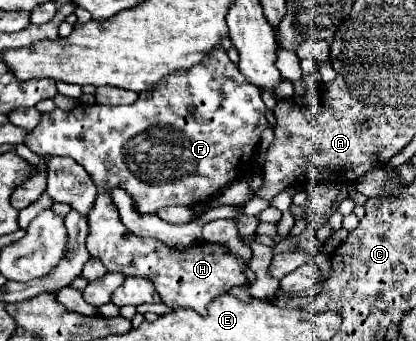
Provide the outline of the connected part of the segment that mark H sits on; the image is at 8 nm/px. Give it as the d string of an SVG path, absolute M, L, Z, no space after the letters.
M106 192L96 198L94 210L88 214L88 226L90 234L86 240L86 248L92 258L98 258L108 272L148 278L156 286L162 302L172 308L206 310L206 306L220 294L230 292L234 286L242 286L244 282L248 282L244 274L248 264L224 244L204 240L202 244L188 246L186 250L176 250L160 240L138 238L130 234L130 230L122 226L118 210L112 206Z

